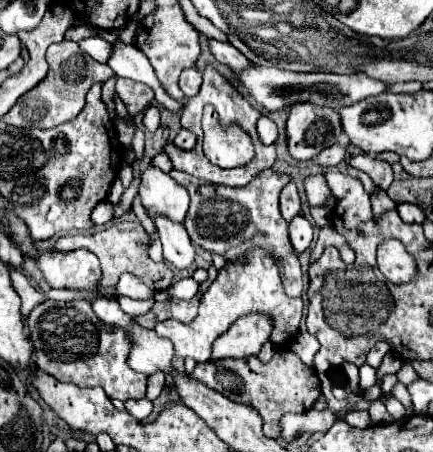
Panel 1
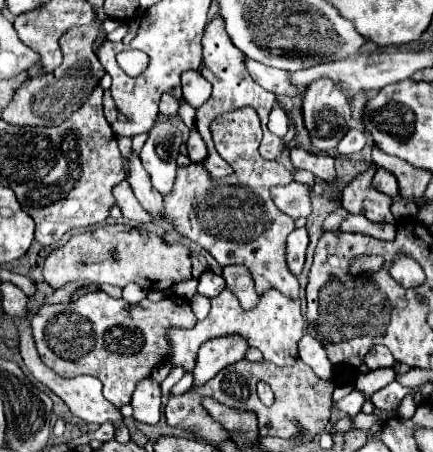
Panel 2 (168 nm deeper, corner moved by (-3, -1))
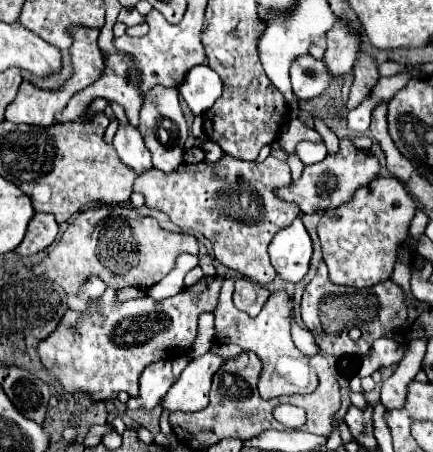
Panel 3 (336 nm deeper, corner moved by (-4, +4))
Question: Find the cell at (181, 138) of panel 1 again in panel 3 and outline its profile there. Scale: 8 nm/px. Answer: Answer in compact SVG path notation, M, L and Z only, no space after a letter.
M212 140L204 142L204 144L202 144L202 150L206 152L206 160L208 160L208 162L218 162L220 158L224 158L224 156L226 156L226 154L224 154L224 150L222 150L216 142L212 142Z

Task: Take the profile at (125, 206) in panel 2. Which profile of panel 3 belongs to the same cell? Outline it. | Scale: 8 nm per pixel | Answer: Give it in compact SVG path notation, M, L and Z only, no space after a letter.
M224 156L214 164L208 160L198 164L180 164L178 170L170 174L160 170L140 174L134 182L134 192L142 192L146 196L146 204L166 212L176 226L190 228L206 236L214 246L214 256L224 266L266 286L276 276L268 258L268 244L278 230L286 228L300 214L296 204L288 204L276 196L278 188L290 184L290 168L276 156L268 156L262 164Z

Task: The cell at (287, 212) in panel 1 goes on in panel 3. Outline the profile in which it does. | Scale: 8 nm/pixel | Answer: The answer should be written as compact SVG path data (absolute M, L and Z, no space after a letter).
M340 138L340 150L336 154L328 154L322 162L306 166L302 178L292 186L278 190L278 194L284 200L296 202L304 214L314 214L318 210L332 210L336 206L350 202L354 192L376 180L378 174L380 174L380 162L374 154L354 148L348 138Z

